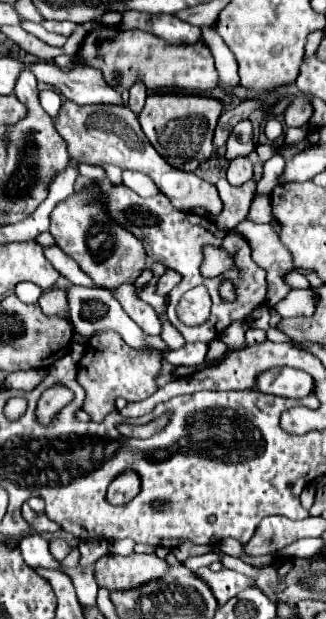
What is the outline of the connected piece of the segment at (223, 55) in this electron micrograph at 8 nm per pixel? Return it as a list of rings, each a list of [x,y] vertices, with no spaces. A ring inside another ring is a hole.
[[[206,33],[206,45],[210,47],[210,51],[212,51],[214,59],[216,59],[220,85],[222,87],[236,87],[240,83],[238,65],[234,61],[234,55],[230,53],[230,49],[224,45],[222,37],[218,33]]]

